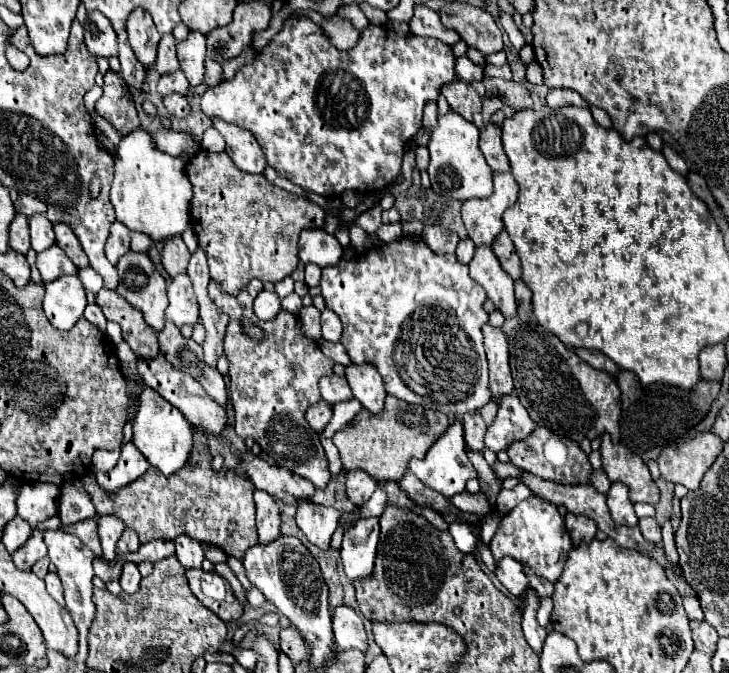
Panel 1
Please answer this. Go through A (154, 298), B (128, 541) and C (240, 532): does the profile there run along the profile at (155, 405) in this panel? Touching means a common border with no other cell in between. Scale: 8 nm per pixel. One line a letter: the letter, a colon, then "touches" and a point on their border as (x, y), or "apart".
A: apart
B: apart
C: touches (182, 465)

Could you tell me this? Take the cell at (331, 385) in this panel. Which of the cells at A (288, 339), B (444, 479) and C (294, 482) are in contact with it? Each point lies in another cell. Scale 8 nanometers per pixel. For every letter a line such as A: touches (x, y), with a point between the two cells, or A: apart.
A: touches (318, 385)
B: apart
C: apart

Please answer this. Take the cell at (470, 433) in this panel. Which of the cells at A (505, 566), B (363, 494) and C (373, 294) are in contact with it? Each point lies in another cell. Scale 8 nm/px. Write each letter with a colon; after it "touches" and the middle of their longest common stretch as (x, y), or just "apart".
A: apart
B: apart
C: touches (469, 412)

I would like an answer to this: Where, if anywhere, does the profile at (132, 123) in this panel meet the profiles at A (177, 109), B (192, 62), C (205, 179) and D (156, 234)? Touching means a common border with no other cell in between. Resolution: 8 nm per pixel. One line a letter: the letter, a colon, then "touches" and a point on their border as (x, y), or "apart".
A: apart
B: apart
C: apart
D: touches (131, 131)

